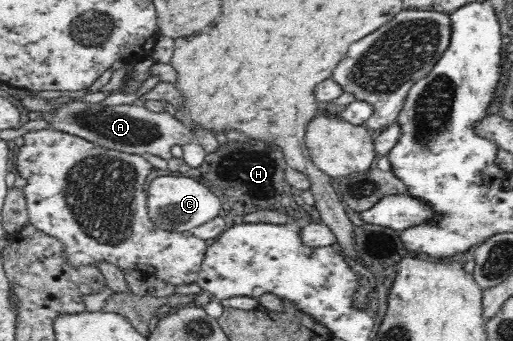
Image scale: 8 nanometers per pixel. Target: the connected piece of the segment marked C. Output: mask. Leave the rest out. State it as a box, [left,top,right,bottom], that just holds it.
[147,176,220,231]

